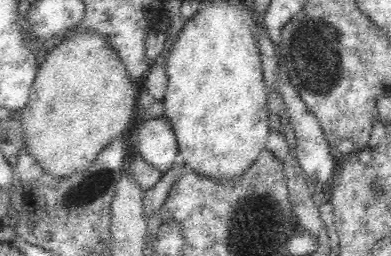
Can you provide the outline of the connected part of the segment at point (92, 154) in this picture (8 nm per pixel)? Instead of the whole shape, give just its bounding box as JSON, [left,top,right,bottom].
[18,30,141,178]

